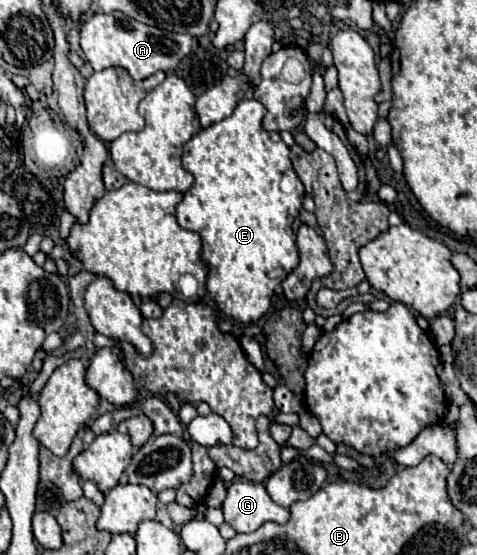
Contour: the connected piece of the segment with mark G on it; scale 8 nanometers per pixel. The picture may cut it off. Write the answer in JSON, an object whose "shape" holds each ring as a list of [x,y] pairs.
{"shape":[[[244,479],[232,481],[222,511],[226,523],[238,533],[252,533],[266,521],[286,523],[290,517],[288,509],[270,499],[264,483],[252,483]]]}

